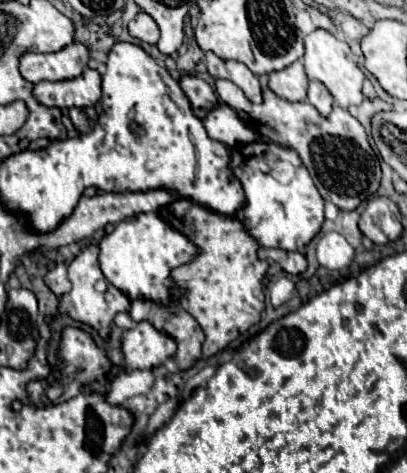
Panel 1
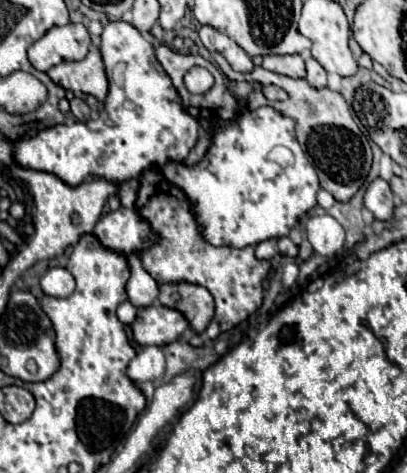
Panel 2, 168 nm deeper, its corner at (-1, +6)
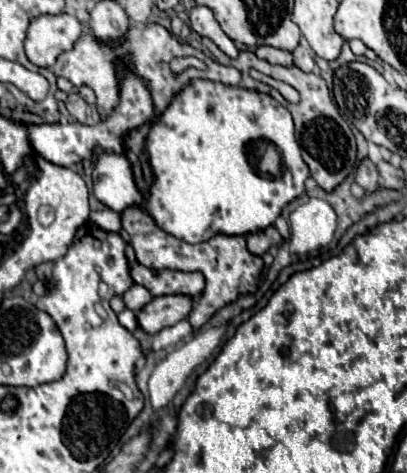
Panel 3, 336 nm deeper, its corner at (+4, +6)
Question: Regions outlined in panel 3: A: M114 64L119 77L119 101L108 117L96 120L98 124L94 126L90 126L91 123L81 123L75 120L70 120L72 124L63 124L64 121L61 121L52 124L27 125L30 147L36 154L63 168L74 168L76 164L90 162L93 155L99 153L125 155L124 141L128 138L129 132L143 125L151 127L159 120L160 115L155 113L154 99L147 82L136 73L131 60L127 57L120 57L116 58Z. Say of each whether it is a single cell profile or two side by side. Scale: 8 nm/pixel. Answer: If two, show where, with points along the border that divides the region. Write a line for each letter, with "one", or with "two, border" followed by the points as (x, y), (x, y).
A: one

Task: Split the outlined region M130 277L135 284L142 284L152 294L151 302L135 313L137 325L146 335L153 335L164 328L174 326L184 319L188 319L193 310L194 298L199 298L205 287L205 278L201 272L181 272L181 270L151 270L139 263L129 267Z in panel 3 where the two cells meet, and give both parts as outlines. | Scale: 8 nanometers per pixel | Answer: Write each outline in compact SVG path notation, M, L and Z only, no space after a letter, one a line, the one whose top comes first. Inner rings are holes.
M139 263L129 267L130 277L135 284L142 284L153 297L181 294L199 298L205 287L201 272L181 272L181 270L151 270Z
M181 294L153 297L151 302L135 313L137 325L146 335L156 334L188 319L193 310L193 301L193 297Z

